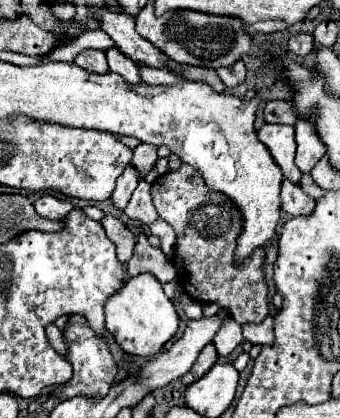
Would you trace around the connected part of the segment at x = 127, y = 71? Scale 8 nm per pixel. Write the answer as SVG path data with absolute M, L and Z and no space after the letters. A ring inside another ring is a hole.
M109 48L109 50L105 50L107 54L107 64L109 64L109 70L111 72L117 72L117 74L121 74L127 82L141 82L141 78L139 78L139 74L137 74L137 64L133 62L133 60L129 60L127 56L123 56L117 48Z

